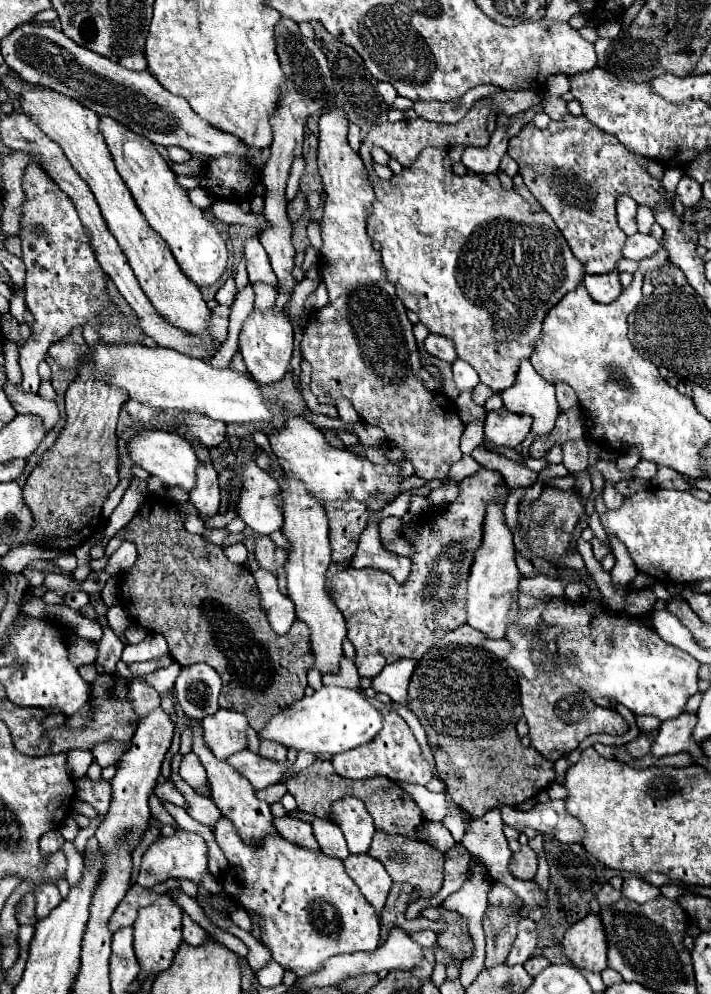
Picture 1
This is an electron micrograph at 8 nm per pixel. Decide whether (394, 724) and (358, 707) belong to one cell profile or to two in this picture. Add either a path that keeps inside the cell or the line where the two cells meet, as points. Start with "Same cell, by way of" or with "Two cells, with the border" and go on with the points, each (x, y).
Two cells, with the border (334, 757), (337, 754), (358, 748), (374, 740), (375, 736), (379, 735), (384, 724), (380, 709)

